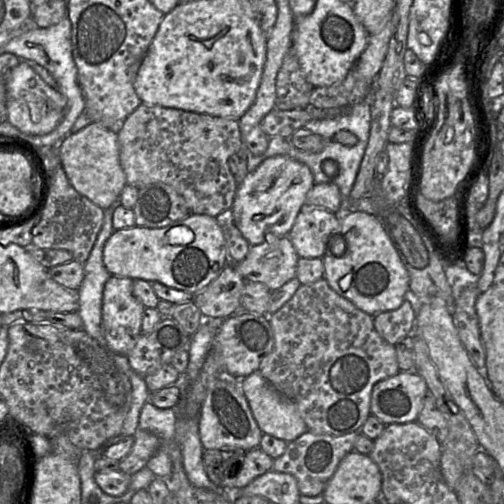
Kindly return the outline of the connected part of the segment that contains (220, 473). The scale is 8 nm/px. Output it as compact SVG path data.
M240 448L203 450L203 467L208 478L220 486L226 479L233 477L243 461L246 451Z

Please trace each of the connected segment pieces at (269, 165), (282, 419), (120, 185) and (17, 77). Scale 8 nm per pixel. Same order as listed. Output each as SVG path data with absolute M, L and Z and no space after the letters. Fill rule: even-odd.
M285 155L269 157L253 172L248 173L238 185L231 207L235 225L251 246L261 244L267 238L287 236L313 186L313 175L305 164Z
M258 370L241 379L240 388L262 433L291 442L308 431L295 403L275 390Z
M92 122L64 137L58 144L58 151L61 166L77 192L104 210L118 204L119 196L127 184L119 159L118 133Z
M20 61L6 80L6 108L8 121L14 127L25 134L41 136L52 132L64 119L67 99L43 81L26 61Z

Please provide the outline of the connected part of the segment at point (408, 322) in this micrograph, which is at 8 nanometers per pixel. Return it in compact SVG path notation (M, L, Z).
M404 300L398 309L373 316L373 323L378 334L388 343L395 345L414 332L415 311L413 305L410 301Z

